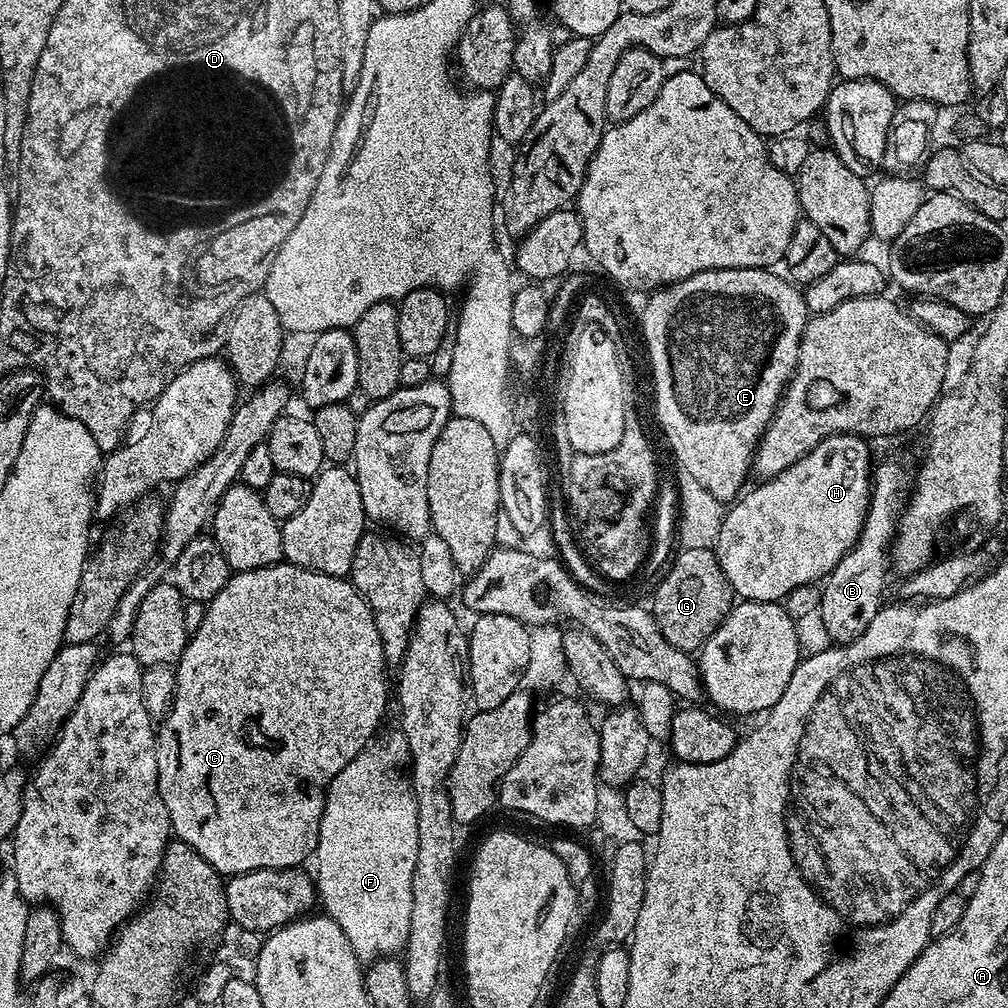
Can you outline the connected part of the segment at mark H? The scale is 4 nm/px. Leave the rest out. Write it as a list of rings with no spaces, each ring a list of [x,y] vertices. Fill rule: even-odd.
[[[852,433],[828,436],[810,454],[804,455],[793,466],[787,467],[782,474],[771,476],[767,480],[761,481],[761,485],[750,492],[745,491],[727,509],[721,528],[719,528],[719,536],[716,538],[714,551],[719,560],[719,565],[722,566],[723,573],[726,574],[728,584],[731,585],[733,593],[739,599],[766,601],[768,603],[783,601],[785,596],[788,596],[791,590],[797,589],[798,586],[817,583],[824,577],[827,577],[832,572],[834,566],[841,561],[842,557],[853,548],[858,537],[860,537],[861,528],[865,522],[865,515],[868,513],[868,504],[871,500],[872,465],[870,466],[870,454],[867,444],[869,443],[863,437],[853,436]]]

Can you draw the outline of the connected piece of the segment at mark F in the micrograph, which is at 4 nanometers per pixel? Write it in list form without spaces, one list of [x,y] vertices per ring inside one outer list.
[[[393,730],[377,742],[355,756],[331,780],[314,853],[314,882],[319,903],[323,904],[325,915],[338,923],[355,956],[364,964],[403,951],[409,936],[414,863],[418,854],[417,800],[409,774],[409,744],[399,730]]]

